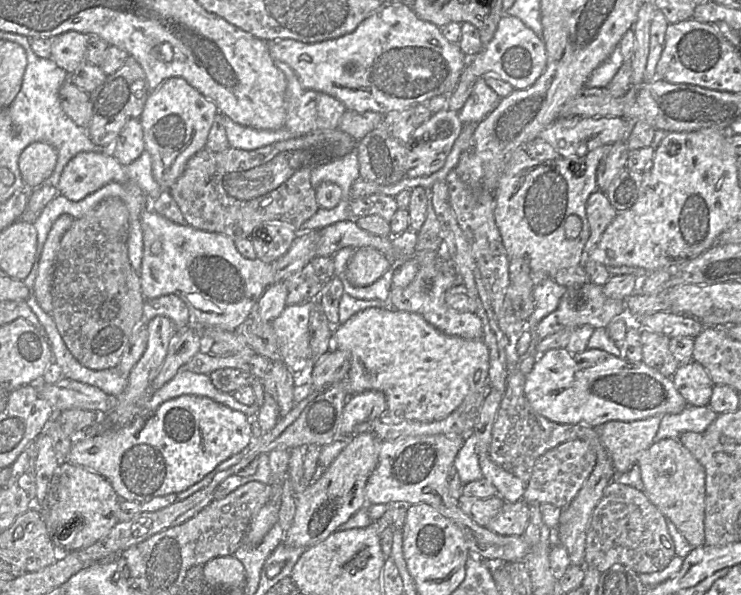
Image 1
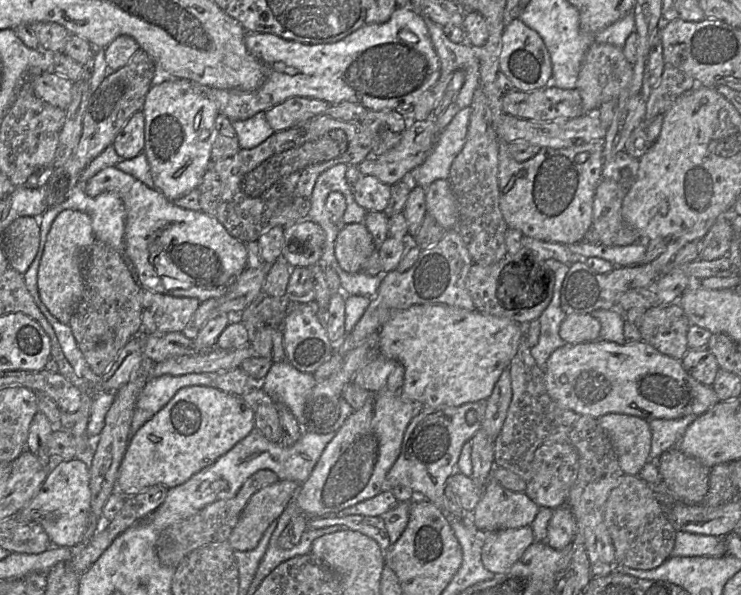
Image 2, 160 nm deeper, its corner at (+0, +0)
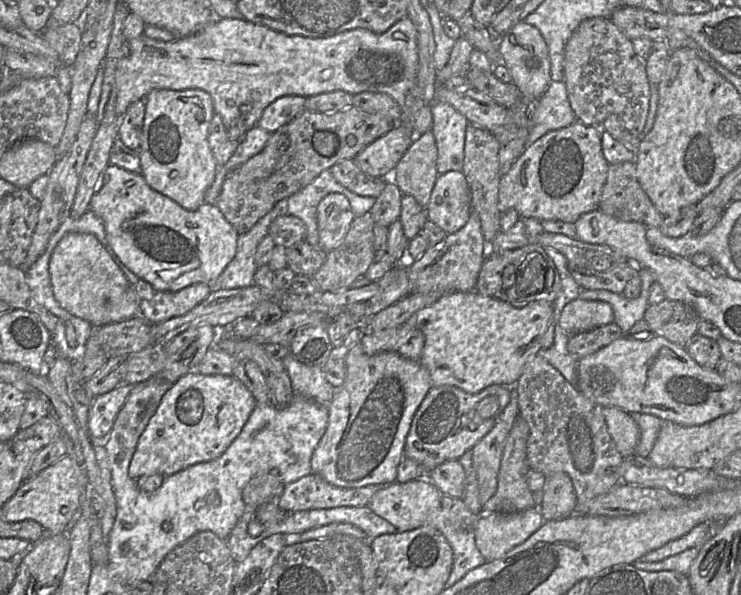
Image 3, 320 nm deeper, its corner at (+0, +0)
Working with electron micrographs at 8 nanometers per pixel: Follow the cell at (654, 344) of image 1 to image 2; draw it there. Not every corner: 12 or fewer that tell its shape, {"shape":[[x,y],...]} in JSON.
{"shape":[[678,303],[646,309],[642,340],[681,360],[692,323]]}

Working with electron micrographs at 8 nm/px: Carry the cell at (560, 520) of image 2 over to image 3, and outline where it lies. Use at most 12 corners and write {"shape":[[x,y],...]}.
{"shape":[[546,476],[539,512],[544,520],[575,513],[569,476]]}

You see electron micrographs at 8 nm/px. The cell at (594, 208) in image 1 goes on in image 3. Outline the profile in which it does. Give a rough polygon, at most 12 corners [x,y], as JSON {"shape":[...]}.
{"shape":[[634,161],[609,166],[598,209],[659,227]]}

